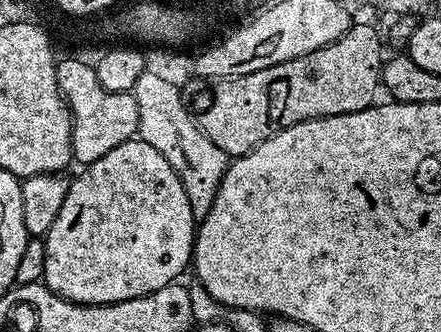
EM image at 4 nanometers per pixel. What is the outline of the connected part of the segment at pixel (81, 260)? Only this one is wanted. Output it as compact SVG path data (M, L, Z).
M141 139L125 141L120 147L112 147L108 155L96 159L96 163L85 166L78 178L70 181L68 199L64 199L64 207L60 207L60 215L56 215L56 223L46 232L44 238L46 250L44 251L44 267L42 268L42 281L56 295L66 301L74 301L77 305L111 305L117 301L127 301L148 295L152 291L160 291L160 287L168 287L179 280L182 272L187 272L194 256L194 234L196 232L196 218L192 205L188 201L188 194L184 191L184 184L177 177L176 171L168 163L164 155L156 151L155 147Z

